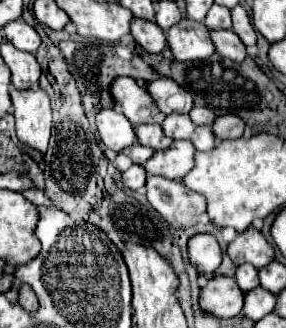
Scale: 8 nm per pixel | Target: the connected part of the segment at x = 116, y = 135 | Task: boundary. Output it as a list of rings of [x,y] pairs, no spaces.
[[[101,110],[95,118],[95,124],[103,144],[115,152],[121,152],[137,142],[131,122],[119,110]]]

